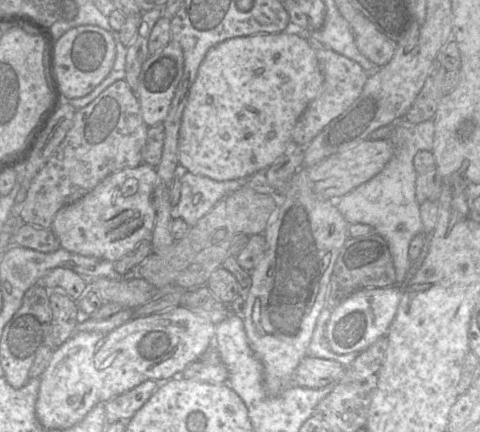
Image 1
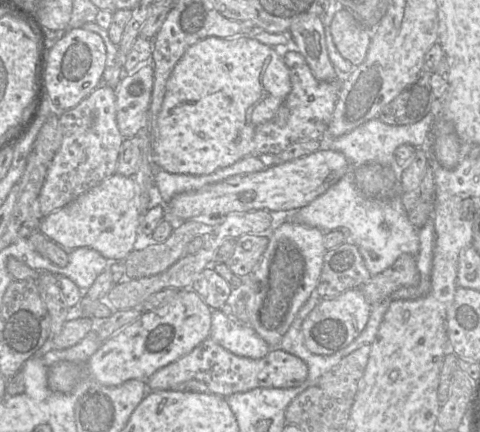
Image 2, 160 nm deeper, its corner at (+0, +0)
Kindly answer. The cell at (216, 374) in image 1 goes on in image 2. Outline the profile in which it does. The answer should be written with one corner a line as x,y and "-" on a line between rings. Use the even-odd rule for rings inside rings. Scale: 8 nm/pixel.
210,337
191,352
155,371
145,382
148,391
170,390
210,393
228,397
255,388
293,388
308,377
308,367
299,357
280,349
271,349
260,359
237,356

